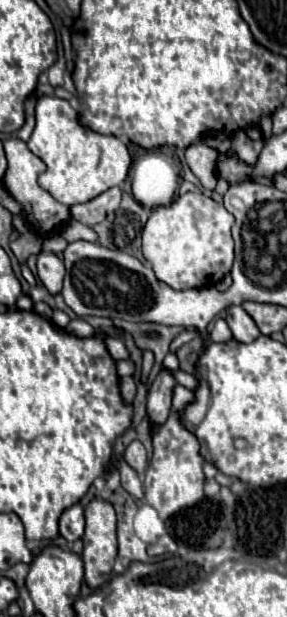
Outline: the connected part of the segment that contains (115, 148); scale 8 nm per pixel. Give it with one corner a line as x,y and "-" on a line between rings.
54,95
50,97
40,97
36,103
36,127
28,139
28,149
38,155
44,163
46,163
46,171
38,177
38,185
48,191
58,203
62,205
78,205
78,203
86,203
94,197
98,197
100,193
108,191
110,187
122,185
128,169
130,169
130,153
126,149
126,145
114,137
114,135
100,135
94,133
92,129
86,129
82,125
78,125
78,115
76,111
70,107
68,101
58,99

